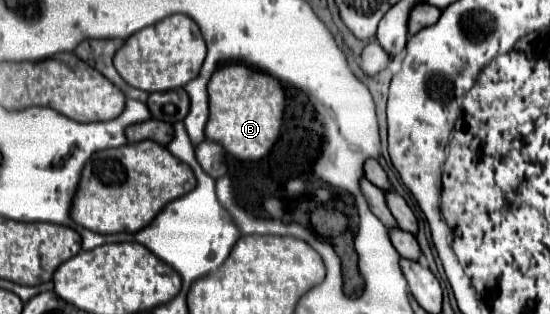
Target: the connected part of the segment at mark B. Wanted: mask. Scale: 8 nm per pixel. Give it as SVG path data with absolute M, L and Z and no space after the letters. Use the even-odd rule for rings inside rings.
M245 64L219 68L209 82L209 122L205 134L217 140L225 152L239 160L261 160L275 144L285 110L285 90L269 74L261 74Z

